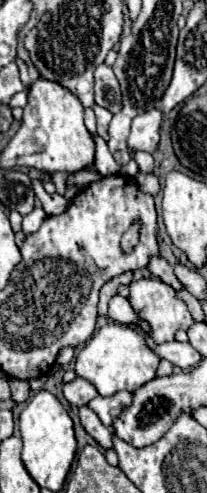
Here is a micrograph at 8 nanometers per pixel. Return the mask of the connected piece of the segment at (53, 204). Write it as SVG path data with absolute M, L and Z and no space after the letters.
M32 179L32 187L34 187L34 193L36 193L36 197L40 199L46 215L60 215L62 211L66 211L66 207L68 207L68 199L66 199L66 197L58 195L58 193L48 195L48 193L44 191L40 179Z

